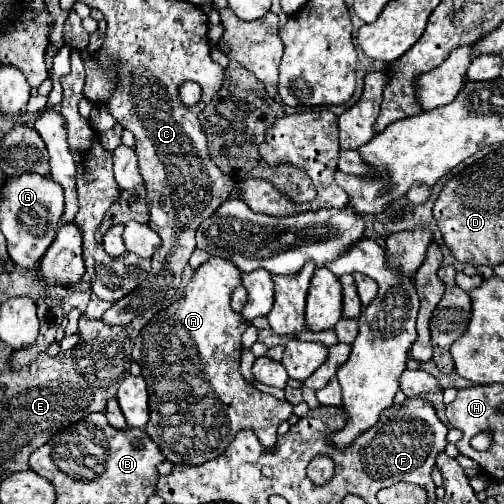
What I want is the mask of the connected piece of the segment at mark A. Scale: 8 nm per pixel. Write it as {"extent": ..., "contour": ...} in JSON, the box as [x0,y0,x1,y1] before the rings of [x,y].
{"extent":[132,256,292,475],"contour":[[[210,256],[200,268],[194,270],[192,280],[186,284],[184,296],[160,310],[134,340],[132,358],[140,364],[150,394],[150,420],[146,424],[146,432],[152,436],[152,440],[156,440],[156,444],[160,444],[166,458],[158,465],[160,475],[168,475],[173,464],[204,464],[204,460],[220,456],[240,428],[252,428],[260,444],[266,450],[272,450],[278,440],[278,424],[292,416],[290,402],[258,392],[240,374],[240,338],[248,322],[244,322],[244,318],[230,308],[230,294],[242,282],[240,274],[242,272],[230,260]]]}

